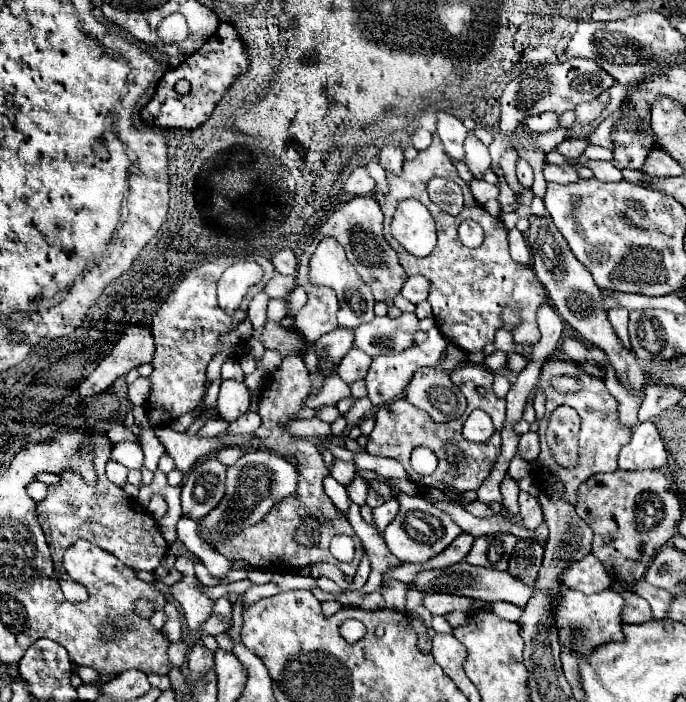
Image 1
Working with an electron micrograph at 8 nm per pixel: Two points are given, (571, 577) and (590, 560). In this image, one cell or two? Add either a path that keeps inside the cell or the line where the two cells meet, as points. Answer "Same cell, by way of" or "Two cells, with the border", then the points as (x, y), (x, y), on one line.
Same cell, by way of (576, 569)

